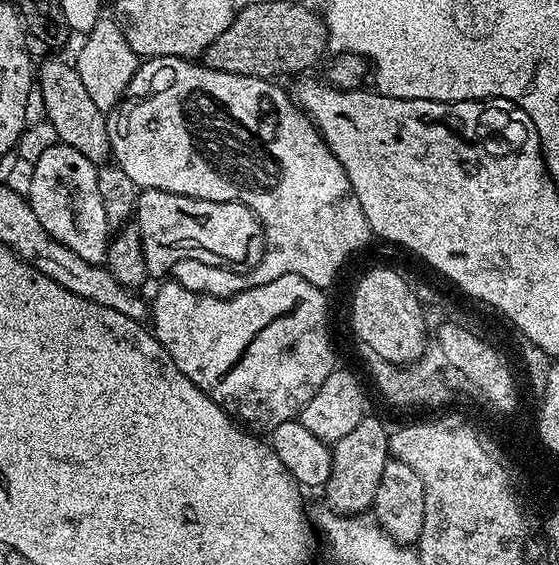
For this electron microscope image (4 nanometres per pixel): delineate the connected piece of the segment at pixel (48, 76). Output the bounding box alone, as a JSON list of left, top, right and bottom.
[37,59,111,164]

